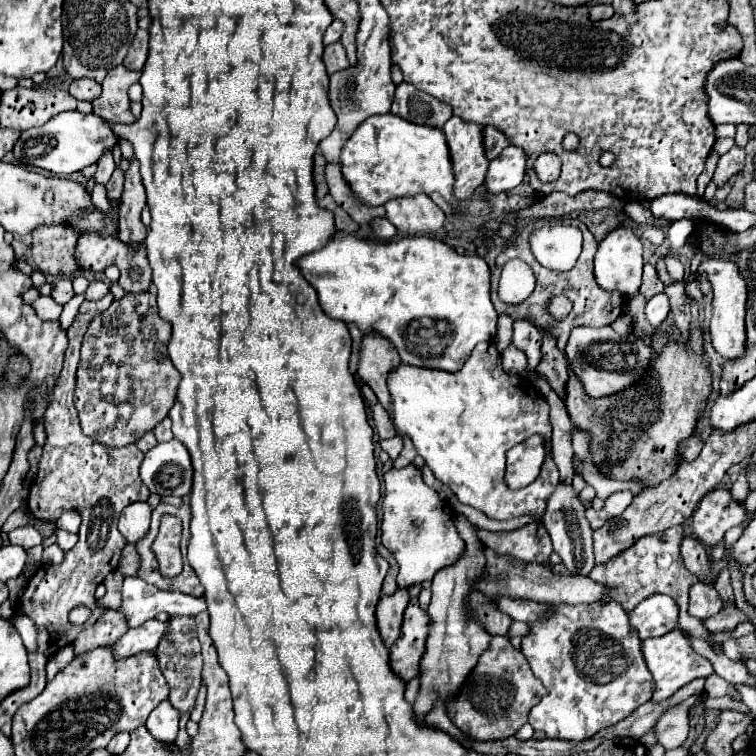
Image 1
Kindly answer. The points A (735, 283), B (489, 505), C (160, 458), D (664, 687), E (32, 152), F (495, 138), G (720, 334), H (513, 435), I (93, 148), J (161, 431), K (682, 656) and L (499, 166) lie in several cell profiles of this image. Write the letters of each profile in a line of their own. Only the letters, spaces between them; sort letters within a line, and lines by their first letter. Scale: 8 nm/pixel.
A G
B H
C
D K
E I
F
J
L

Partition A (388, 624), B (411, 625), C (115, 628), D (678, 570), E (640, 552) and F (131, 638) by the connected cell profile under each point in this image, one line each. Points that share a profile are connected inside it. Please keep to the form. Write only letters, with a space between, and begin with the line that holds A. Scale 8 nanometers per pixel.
A
B
C
D E
F

